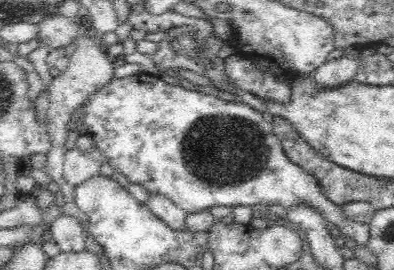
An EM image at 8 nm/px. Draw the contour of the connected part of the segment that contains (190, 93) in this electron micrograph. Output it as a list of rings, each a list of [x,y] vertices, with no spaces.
[[[143,72],[122,80],[112,79],[108,86],[91,94],[85,103],[82,129],[92,136],[98,149],[108,158],[109,166],[124,174],[130,184],[140,184],[147,192],[165,194],[187,214],[208,211],[214,206],[266,204],[290,210],[296,205],[308,205],[314,207],[324,221],[334,223],[343,236],[366,245],[368,227],[356,224],[346,216],[342,206],[323,193],[315,175],[288,158],[272,123],[247,104],[225,101],[197,90],[185,90]]]

